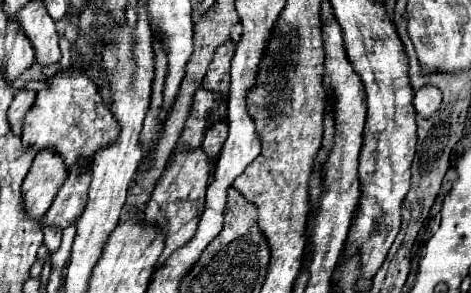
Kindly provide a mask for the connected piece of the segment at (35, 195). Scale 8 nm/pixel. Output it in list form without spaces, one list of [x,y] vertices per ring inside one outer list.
[[[39,151],[35,155],[31,171],[21,185],[23,211],[27,213],[27,219],[39,221],[47,213],[47,207],[51,207],[65,179],[67,169],[55,151]]]

